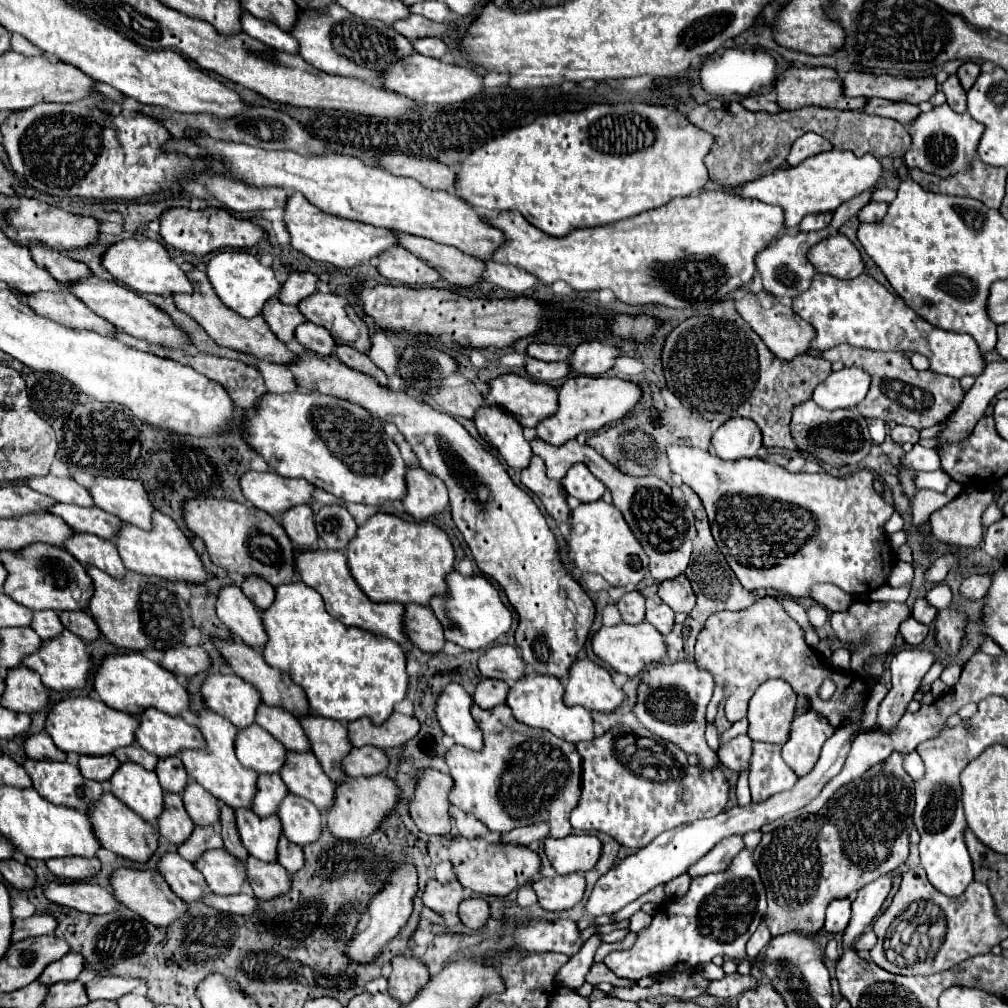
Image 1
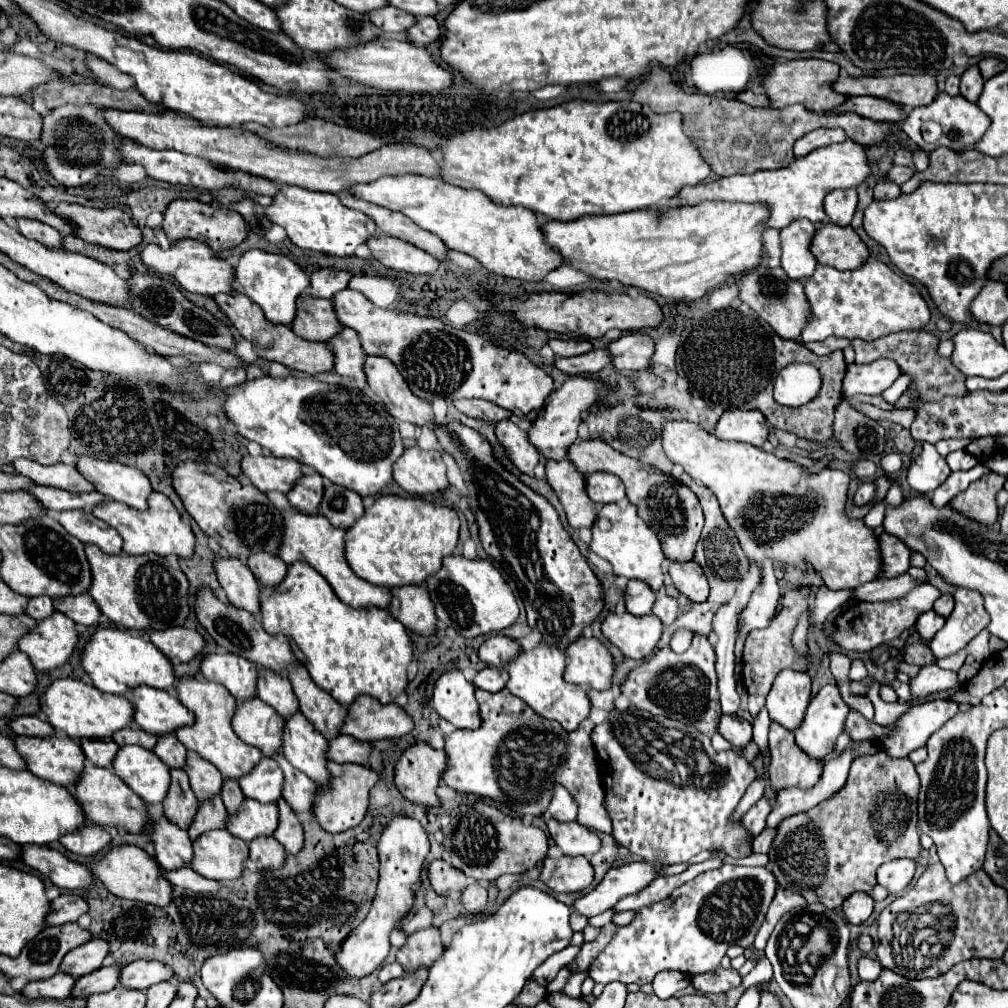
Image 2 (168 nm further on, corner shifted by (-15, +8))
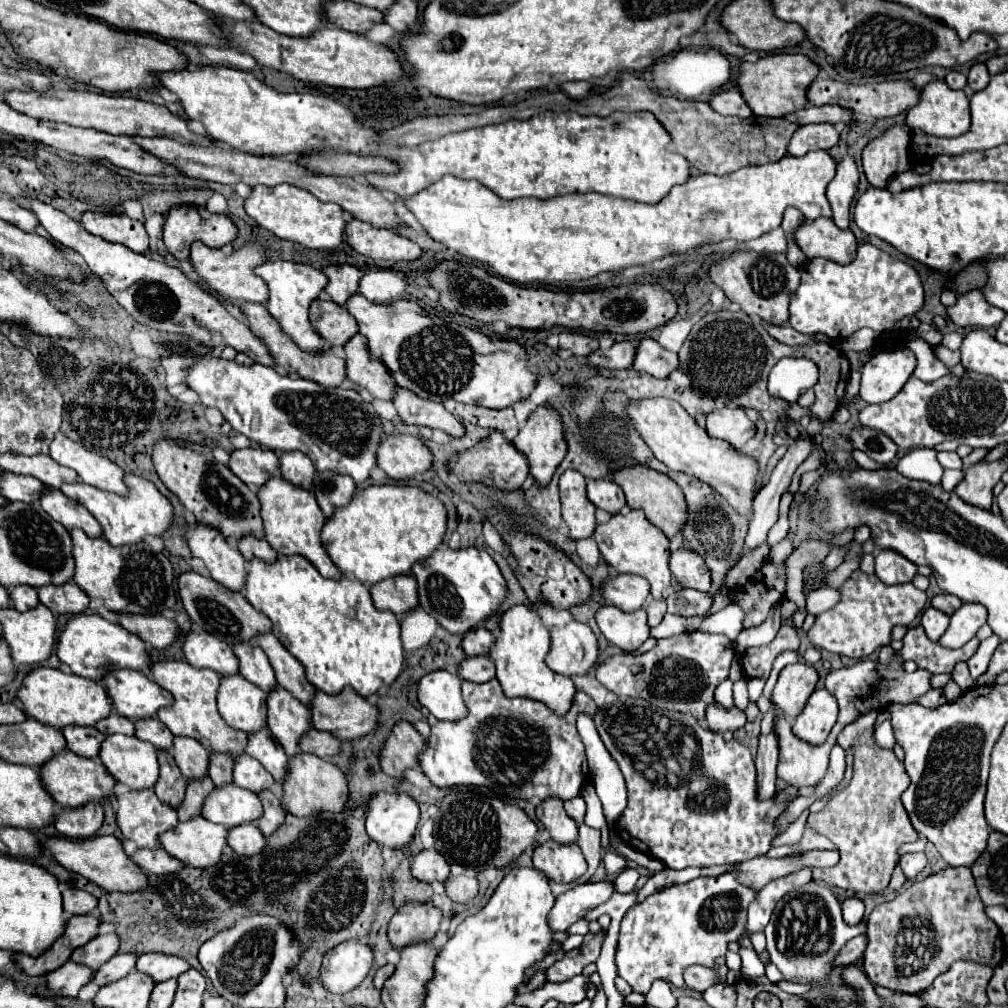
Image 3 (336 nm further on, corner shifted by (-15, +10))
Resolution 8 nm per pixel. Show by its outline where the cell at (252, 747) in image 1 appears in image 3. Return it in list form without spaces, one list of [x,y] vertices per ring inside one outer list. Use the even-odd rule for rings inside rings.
[[[239,673],[237,677],[221,677],[217,691],[219,713],[233,729],[245,733],[259,731],[267,725],[265,697],[267,695],[257,685],[251,685]]]

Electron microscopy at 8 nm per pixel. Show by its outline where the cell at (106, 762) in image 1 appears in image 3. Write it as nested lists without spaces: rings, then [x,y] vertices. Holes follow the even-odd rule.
[[[67,725],[67,729],[61,729],[67,749],[81,757],[95,759],[99,755],[101,741],[105,739],[103,733],[99,733],[95,727],[79,727],[79,725]]]

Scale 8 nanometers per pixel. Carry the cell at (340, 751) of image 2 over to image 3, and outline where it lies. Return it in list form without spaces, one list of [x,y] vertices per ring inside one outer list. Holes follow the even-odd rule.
[[[311,729],[299,739],[299,749],[303,753],[311,753],[311,755],[325,759],[325,757],[333,757],[335,753],[339,753],[339,741],[325,731]]]

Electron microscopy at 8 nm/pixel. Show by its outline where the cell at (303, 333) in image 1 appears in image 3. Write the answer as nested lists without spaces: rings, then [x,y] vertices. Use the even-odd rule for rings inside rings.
[[[363,335],[353,337],[345,345],[345,353],[347,353],[347,377],[355,385],[371,391],[377,399],[393,401],[397,385],[391,373],[387,373],[387,367],[375,357],[371,357],[371,353],[367,353],[367,339]]]

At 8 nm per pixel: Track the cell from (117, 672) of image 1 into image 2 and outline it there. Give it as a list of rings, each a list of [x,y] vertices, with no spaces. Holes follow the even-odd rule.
[[[97,629],[85,645],[81,665],[93,679],[95,687],[103,693],[127,695],[139,685],[169,691],[177,685],[177,675],[171,661],[145,635],[133,635],[121,629]]]

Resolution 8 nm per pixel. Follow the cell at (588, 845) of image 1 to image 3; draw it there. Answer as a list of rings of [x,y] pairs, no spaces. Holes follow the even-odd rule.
[[[551,797],[537,805],[537,819],[549,829],[551,839],[559,843],[573,843],[577,839],[577,823],[571,821],[571,817],[567,817],[563,801],[559,801],[557,797]]]

